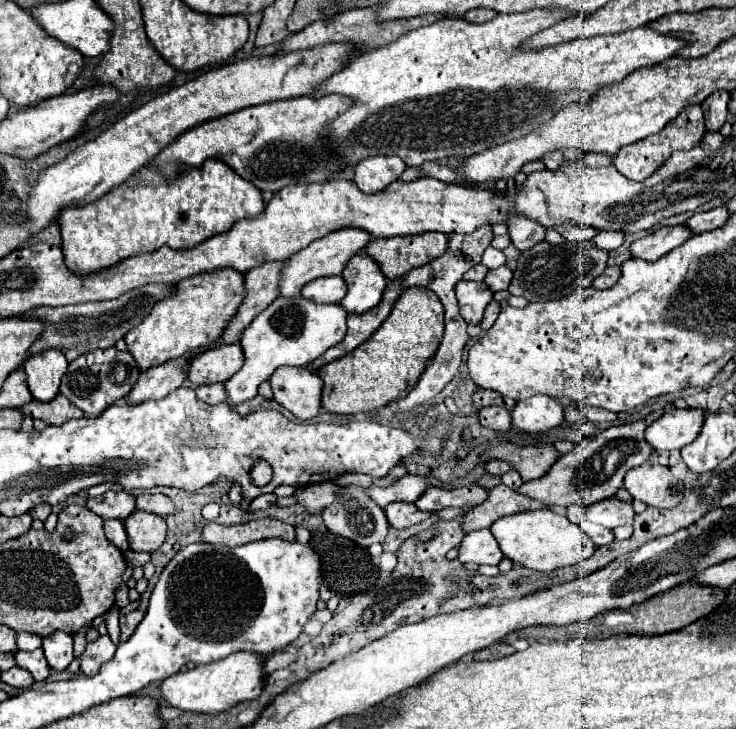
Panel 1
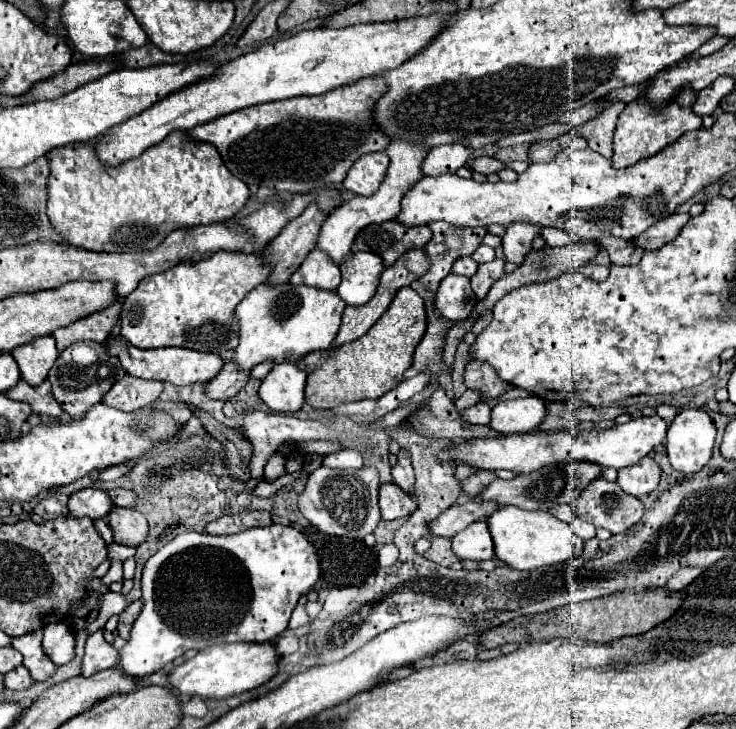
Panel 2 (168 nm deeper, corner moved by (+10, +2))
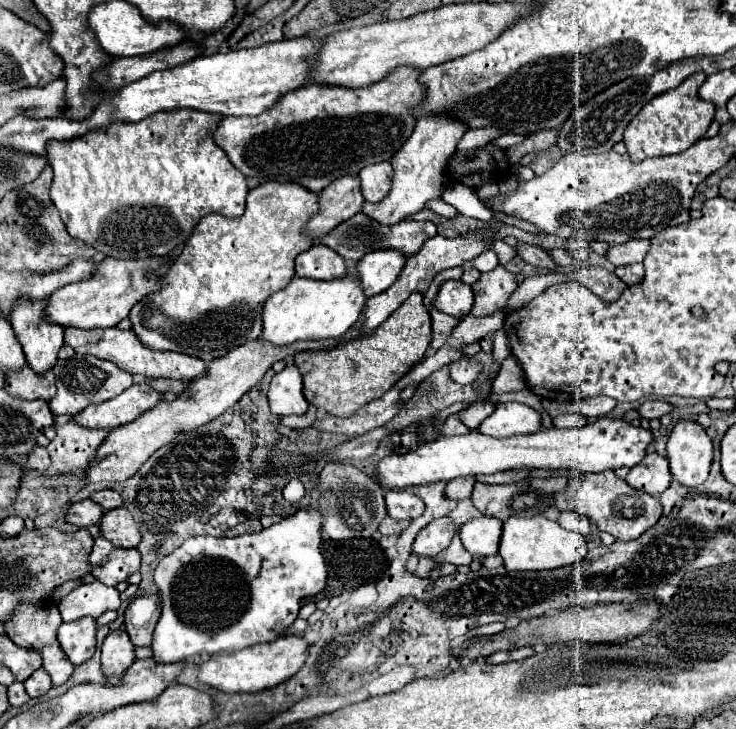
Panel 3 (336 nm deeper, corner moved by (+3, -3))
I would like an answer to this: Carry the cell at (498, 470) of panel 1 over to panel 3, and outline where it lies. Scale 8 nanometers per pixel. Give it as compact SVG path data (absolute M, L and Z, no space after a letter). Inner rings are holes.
M459 477L459 479L453 479L447 483L445 487L445 495L449 499L455 499L455 501L461 501L461 499L469 499L471 497L471 491L473 491L473 483L475 483L475 477Z

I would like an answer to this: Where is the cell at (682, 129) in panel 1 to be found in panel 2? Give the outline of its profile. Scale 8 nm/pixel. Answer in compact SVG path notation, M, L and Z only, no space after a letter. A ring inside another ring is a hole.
M684 88L682 94L678 94L678 98L674 98L668 108L654 112L650 110L648 104L644 104L644 100L632 102L628 104L628 108L622 110L622 114L618 116L618 126L614 132L614 156L612 156L612 166L614 168L628 168L640 160L646 160L654 154L658 154L664 146L672 144L678 136L702 128L702 118L694 114L692 106L696 102L696 92L692 88Z

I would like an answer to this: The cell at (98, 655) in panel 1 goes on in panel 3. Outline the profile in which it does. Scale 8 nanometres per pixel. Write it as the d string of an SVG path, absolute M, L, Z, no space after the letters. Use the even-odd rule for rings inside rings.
M113 631L101 647L101 663L103 673L109 683L119 683L119 675L127 671L127 667L135 661L135 645L131 643L125 631Z

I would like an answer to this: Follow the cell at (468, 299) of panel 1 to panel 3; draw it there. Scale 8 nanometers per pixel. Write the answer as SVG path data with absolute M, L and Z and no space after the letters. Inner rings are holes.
M445 281L433 299L433 307L445 315L463 319L473 307L473 291L463 281Z

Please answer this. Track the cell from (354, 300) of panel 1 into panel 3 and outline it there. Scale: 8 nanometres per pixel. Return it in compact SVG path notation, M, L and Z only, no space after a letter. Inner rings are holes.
M395 249L367 253L355 267L357 277L361 279L363 291L367 297L373 297L389 289L399 277L405 265L405 255Z

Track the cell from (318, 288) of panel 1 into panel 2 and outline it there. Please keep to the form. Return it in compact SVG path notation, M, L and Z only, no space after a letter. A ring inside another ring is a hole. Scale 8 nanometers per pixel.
M312 250L302 266L290 278L292 286L312 286L318 290L336 290L340 284L338 266L320 250Z

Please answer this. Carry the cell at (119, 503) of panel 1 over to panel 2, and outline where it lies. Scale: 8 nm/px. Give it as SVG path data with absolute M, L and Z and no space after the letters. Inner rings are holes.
M84 488L76 494L72 494L70 502L68 502L68 510L76 518L82 518L82 516L88 516L92 520L106 518L112 508L114 508L114 504L112 504L108 492L100 490L100 488Z

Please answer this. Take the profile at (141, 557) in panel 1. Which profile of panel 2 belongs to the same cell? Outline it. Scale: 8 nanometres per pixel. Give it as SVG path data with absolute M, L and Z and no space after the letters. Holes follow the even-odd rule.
M110 544L108 546L108 560L110 562L114 562L114 560L124 562L124 560L132 558L134 554L136 554L136 548L132 548L132 546L122 546L122 544Z

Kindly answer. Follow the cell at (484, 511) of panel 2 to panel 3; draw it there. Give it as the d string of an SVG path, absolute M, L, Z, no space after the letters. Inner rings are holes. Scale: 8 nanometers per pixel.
M449 517L435 519L427 527L423 527L423 531L417 533L411 553L417 557L435 557L449 547L453 535L455 535L455 525Z

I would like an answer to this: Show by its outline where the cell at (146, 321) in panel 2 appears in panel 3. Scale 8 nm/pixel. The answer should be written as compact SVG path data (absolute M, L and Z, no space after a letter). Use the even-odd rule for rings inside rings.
M261 183L249 191L247 207L241 217L203 217L185 243L183 253L173 261L165 277L165 287L147 295L131 309L129 319L137 337L149 349L179 351L207 363L223 357L245 341L259 339L263 329L263 299L283 289L295 275L295 257L311 247L311 239L303 235L303 227L315 211L319 211L319 195L311 195L307 187L299 187L297 183Z

